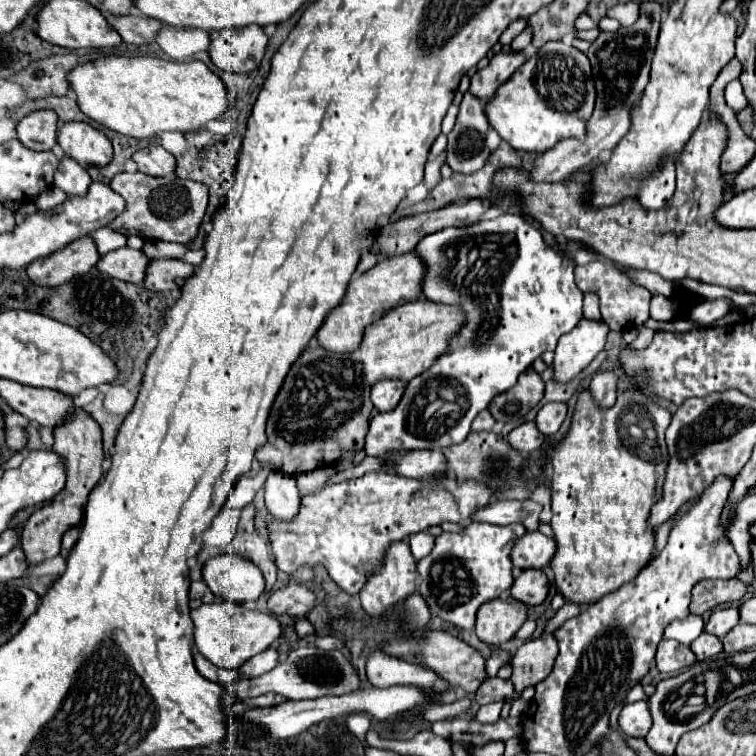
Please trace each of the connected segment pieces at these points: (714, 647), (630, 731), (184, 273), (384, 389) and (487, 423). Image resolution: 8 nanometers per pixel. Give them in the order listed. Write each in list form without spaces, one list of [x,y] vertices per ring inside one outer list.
[[[702,632],[690,646],[692,646],[692,652],[696,654],[698,660],[708,660],[708,658],[718,656],[722,652],[722,640],[708,634],[708,632]]]
[[[644,700],[640,702],[632,702],[626,704],[618,716],[618,726],[626,736],[634,736],[634,738],[644,738],[646,732],[652,726],[652,718],[650,718],[650,710],[648,704]]]
[[[160,258],[160,260],[150,262],[144,286],[152,292],[176,290],[192,274],[194,274],[192,264],[188,264],[184,260],[176,260],[176,258]]]
[[[380,380],[378,384],[372,386],[372,404],[378,412],[388,412],[394,410],[404,394],[406,384],[402,380]]]
[[[482,410],[482,412],[476,416],[472,430],[474,430],[474,432],[484,432],[484,430],[492,430],[492,426],[494,426],[492,414],[490,414],[488,410]]]

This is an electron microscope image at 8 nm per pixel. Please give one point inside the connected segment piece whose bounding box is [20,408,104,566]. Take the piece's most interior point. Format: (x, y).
(79, 442)

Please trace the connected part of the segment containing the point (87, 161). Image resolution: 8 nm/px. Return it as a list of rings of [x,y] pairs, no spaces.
[[[66,122],[58,132],[58,144],[66,156],[84,166],[106,166],[112,156],[110,140],[86,122]]]

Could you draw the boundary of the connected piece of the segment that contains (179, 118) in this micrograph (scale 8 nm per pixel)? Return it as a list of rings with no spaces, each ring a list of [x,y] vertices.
[[[108,56],[108,58],[98,58],[94,62],[78,64],[66,74],[66,80],[70,88],[76,92],[78,108],[88,118],[132,138],[152,138],[162,130],[178,130],[178,132],[200,130],[206,126],[208,120],[220,118],[232,104],[232,98],[224,82],[200,60],[172,62],[172,60],[146,58],[146,56],[138,56],[138,58]]]

